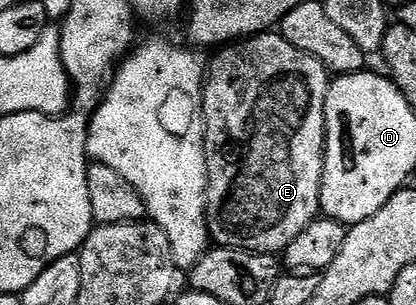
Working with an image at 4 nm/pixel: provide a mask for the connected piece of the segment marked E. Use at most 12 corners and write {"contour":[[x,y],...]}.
{"contour":[[274,30],[202,85],[206,225],[263,254],[320,216],[331,73]]}

